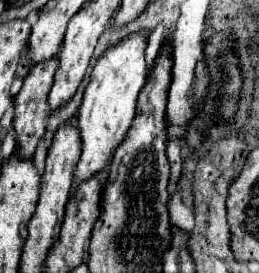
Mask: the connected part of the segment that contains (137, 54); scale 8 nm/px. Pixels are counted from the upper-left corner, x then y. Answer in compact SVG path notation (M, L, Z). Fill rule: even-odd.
M138 30L128 38L110 46L96 62L90 82L84 90L84 100L78 110L78 128L82 138L82 154L74 170L74 188L100 172L112 158L118 144L124 140L126 130L136 114L136 98L146 84L146 34Z

